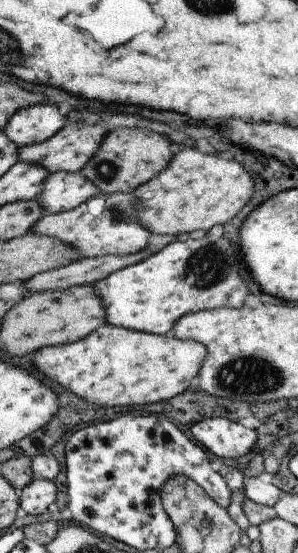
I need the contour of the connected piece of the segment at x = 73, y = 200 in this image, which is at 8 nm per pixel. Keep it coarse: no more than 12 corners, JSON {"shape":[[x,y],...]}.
{"shape":[[79,171],[45,177],[45,214],[73,210],[99,193]]}

